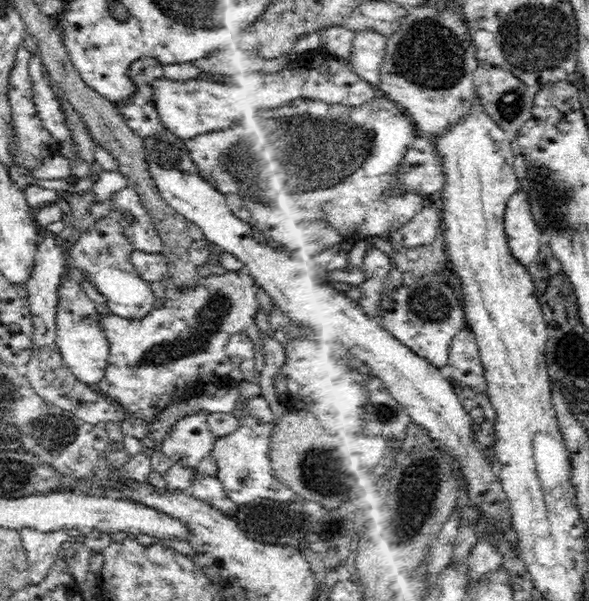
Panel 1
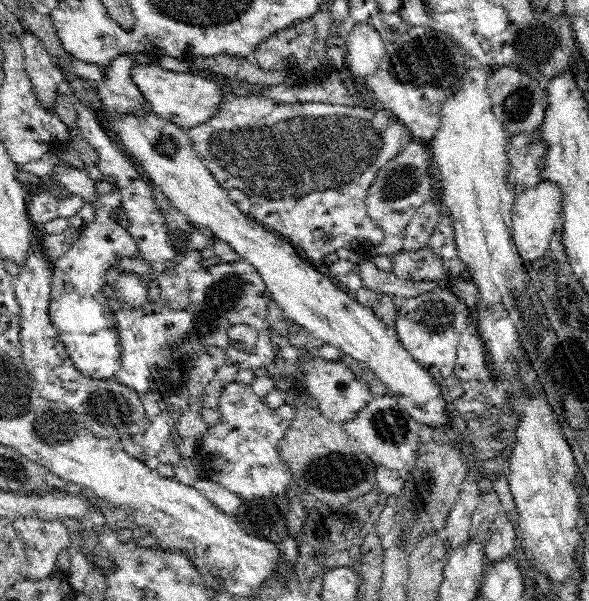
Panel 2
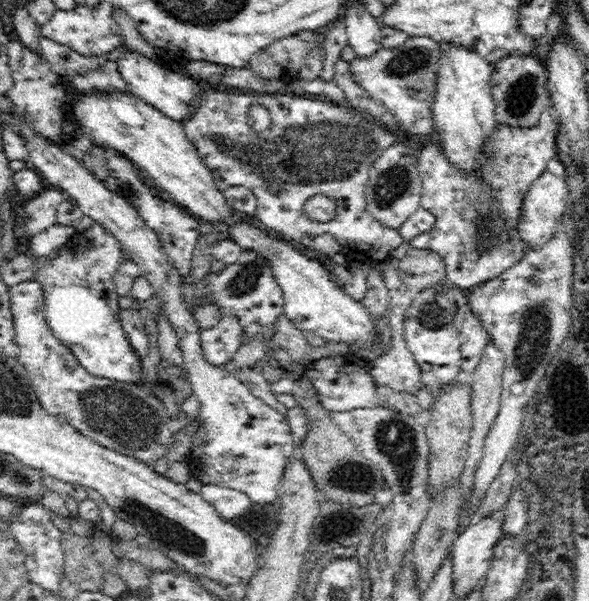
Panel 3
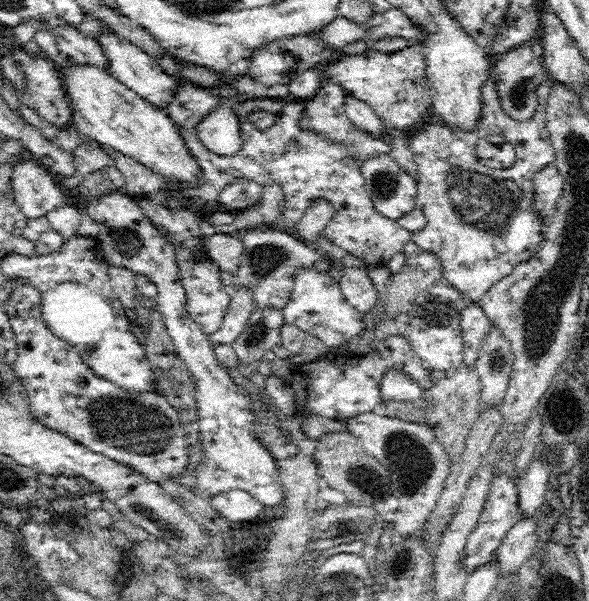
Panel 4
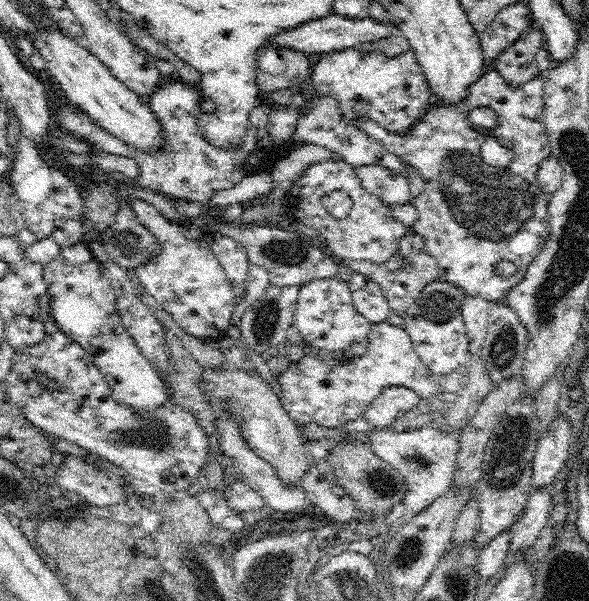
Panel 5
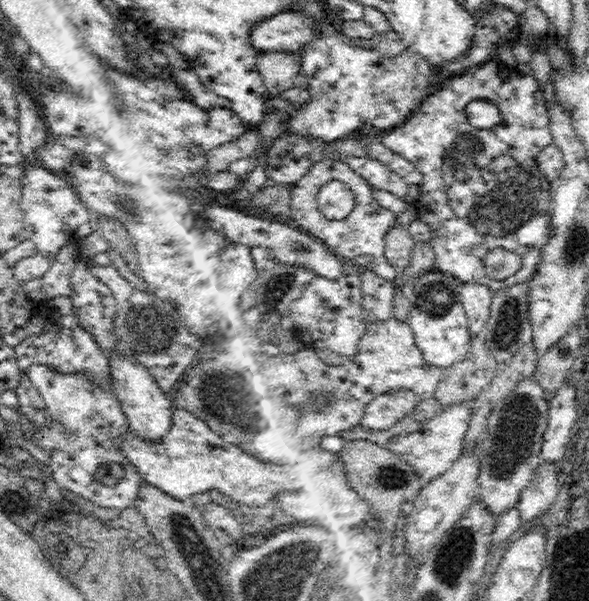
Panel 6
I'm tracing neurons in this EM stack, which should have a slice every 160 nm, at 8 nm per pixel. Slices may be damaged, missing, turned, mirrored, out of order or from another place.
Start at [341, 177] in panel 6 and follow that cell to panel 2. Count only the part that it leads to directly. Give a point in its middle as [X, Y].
[307, 166]

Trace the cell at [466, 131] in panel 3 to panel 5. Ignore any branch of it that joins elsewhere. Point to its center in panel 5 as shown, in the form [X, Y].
[422, 1]

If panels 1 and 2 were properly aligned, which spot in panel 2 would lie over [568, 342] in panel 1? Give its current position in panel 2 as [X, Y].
[570, 349]

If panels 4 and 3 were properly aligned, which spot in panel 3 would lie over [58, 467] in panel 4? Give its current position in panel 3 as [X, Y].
[58, 467]

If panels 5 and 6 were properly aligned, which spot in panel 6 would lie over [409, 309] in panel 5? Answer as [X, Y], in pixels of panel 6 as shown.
[406, 304]

